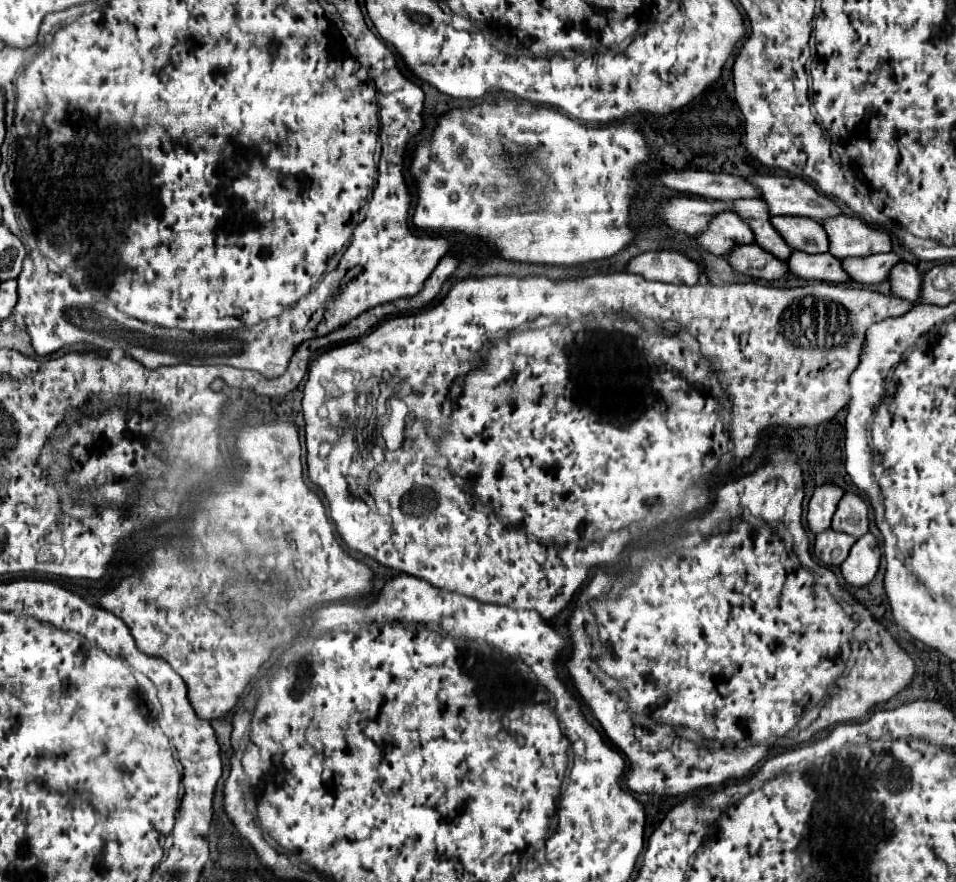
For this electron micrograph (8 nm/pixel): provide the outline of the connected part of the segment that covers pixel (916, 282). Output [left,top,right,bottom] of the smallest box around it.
[889,261,923,303]

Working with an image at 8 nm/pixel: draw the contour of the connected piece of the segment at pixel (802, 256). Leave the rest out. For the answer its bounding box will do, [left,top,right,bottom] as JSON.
[787,251,851,283]

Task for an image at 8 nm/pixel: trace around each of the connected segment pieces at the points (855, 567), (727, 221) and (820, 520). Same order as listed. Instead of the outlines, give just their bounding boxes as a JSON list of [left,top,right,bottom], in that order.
[[841,533,881,587],[699,213,755,255],[807,483,845,535]]

